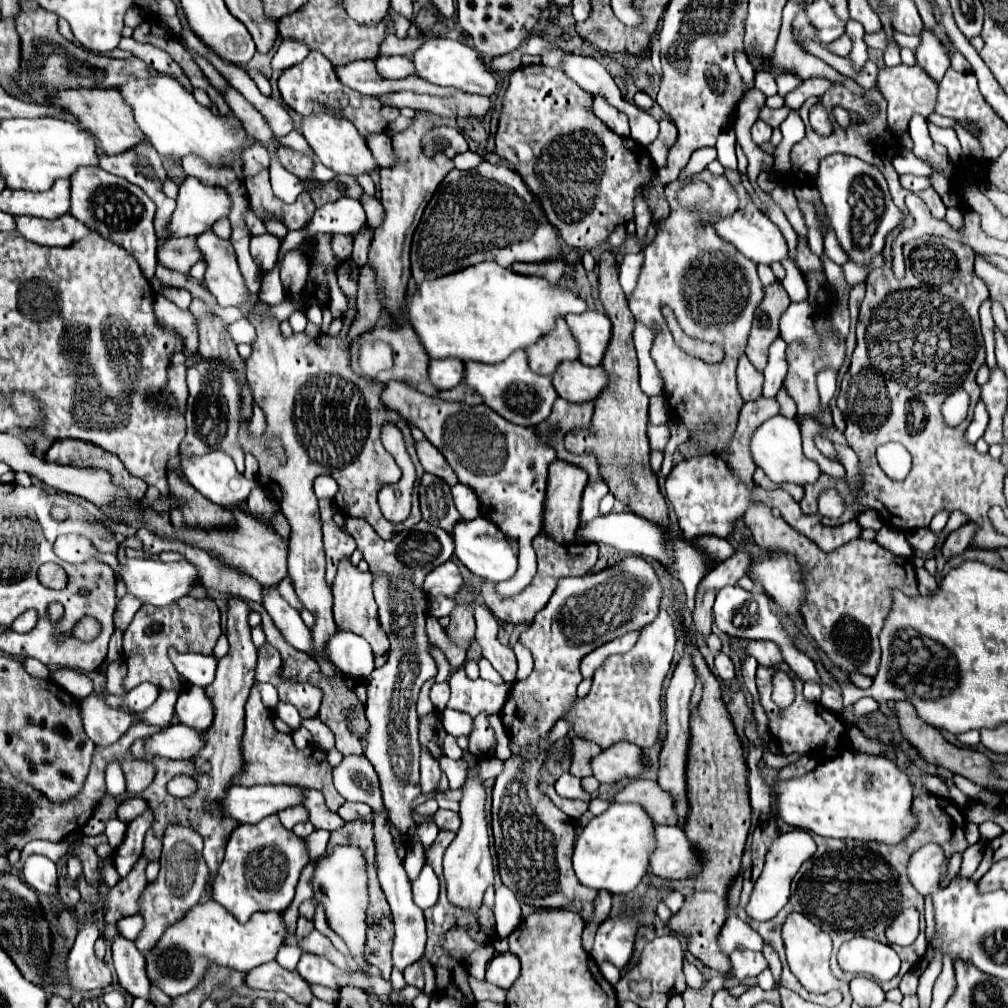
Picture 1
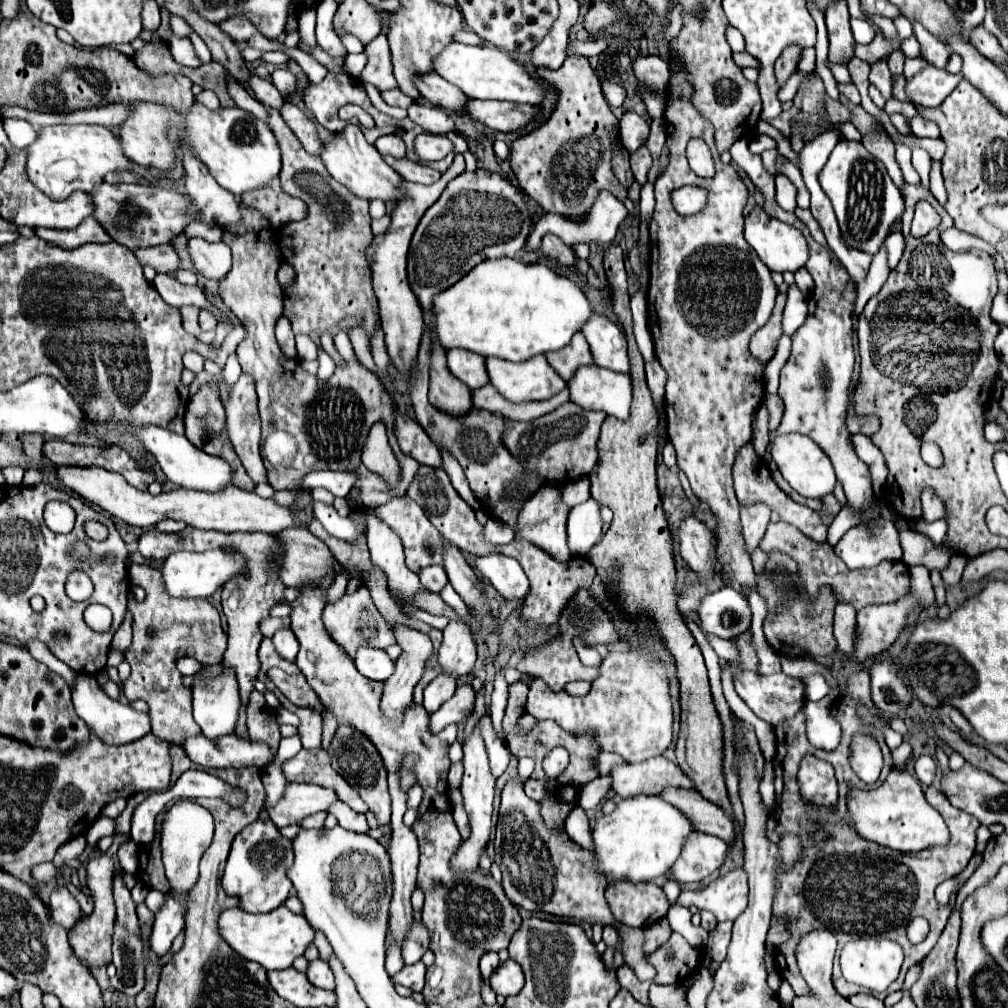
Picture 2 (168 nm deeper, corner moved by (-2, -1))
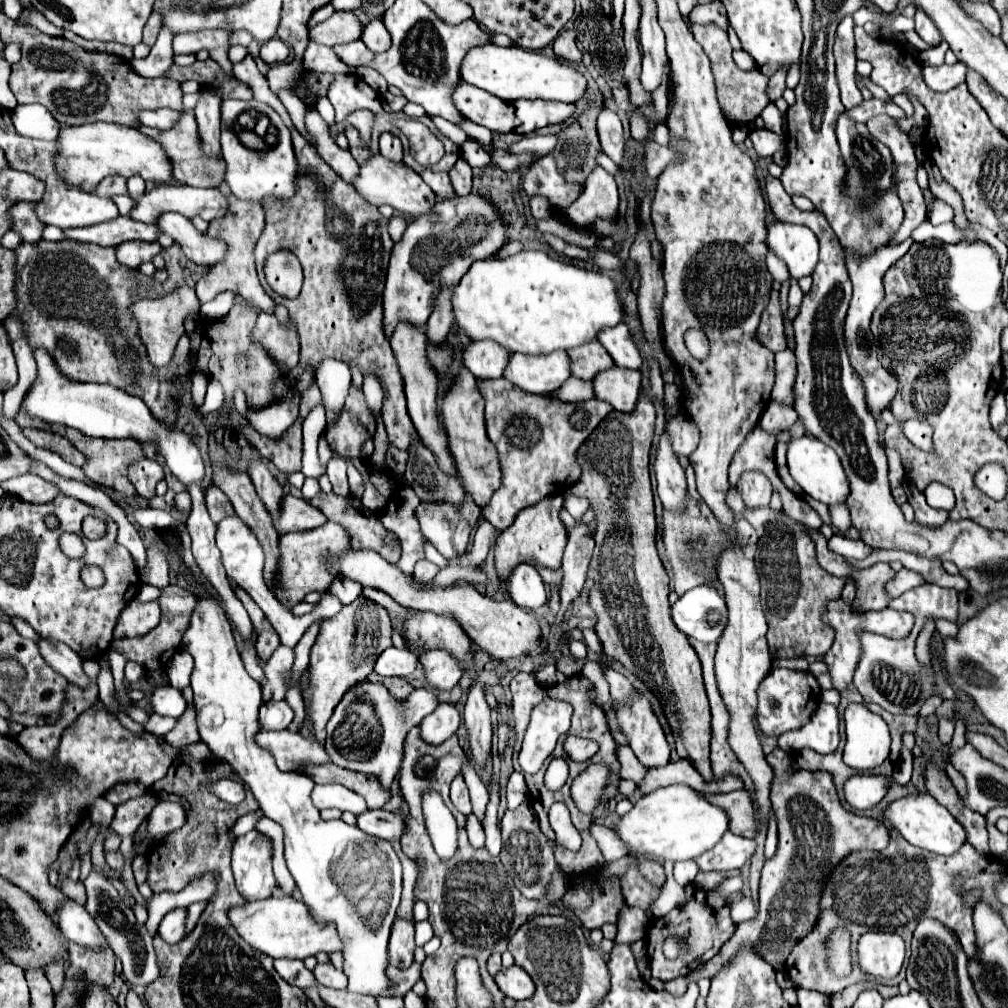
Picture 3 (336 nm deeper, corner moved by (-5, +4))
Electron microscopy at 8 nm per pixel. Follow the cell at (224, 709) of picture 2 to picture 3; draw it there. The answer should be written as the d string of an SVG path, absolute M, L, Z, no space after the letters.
M187 576L187 580L193 584L199 602L197 608L191 616L191 626L183 636L183 644L187 652L195 658L195 668L191 674L191 688L193 688L193 700L197 708L197 726L199 726L199 736L201 740L209 746L209 750L217 756L235 766L233 770L239 774L239 778L249 786L249 790L255 794L259 808L265 812L267 818L279 822L285 830L285 860L291 876L297 882L297 888L303 896L305 906L309 908L311 916L319 924L335 924L339 938L343 942L343 972L349 978L349 990L359 992L359 994L369 994L369 996L383 996L385 992L393 990L393 982L387 976L387 966L389 966L389 932L391 924L395 920L395 912L399 906L401 898L401 862L391 848L387 840L381 838L371 838L357 826L349 826L343 820L321 820L319 810L311 802L311 790L315 782L307 778L305 774L297 772L281 772L275 766L273 756L259 748L253 740L253 736L259 732L257 724L257 712L261 706L261 686L255 682L237 652L231 626L223 614L223 608L219 602L209 596L207 588L193 576Z

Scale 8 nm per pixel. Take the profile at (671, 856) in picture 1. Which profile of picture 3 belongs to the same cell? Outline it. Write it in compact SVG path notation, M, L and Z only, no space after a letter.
M727 832L727 834L723 834L719 844L715 844L711 850L703 852L695 862L701 872L737 870L751 858L753 852L755 852L753 840Z

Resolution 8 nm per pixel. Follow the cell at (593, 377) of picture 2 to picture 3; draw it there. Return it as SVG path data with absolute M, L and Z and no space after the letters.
M613 366L593 378L593 394L619 412L631 412L641 390L641 378L639 370Z

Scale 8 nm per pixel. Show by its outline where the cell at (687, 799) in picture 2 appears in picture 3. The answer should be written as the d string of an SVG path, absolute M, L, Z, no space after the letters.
M735 790L729 794L703 794L707 802L715 802L721 810L727 810L731 818L731 832L743 838L751 838L755 834L755 820L753 820L753 802L745 790Z

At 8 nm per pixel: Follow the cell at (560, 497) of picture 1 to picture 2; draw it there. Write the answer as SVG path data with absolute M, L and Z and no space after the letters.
M544 485L540 487L540 491L536 495L532 495L516 521L516 541L520 539L528 539L532 545L540 547L542 551L546 551L552 559L556 561L568 561L570 559L570 551L566 545L566 517L568 517L568 507L562 503L560 499L562 489L556 485Z

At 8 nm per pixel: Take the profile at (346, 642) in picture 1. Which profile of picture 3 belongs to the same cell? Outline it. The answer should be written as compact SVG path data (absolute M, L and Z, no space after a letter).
M387 648L375 662L375 672L381 676L409 676L417 666L417 656L409 650Z

